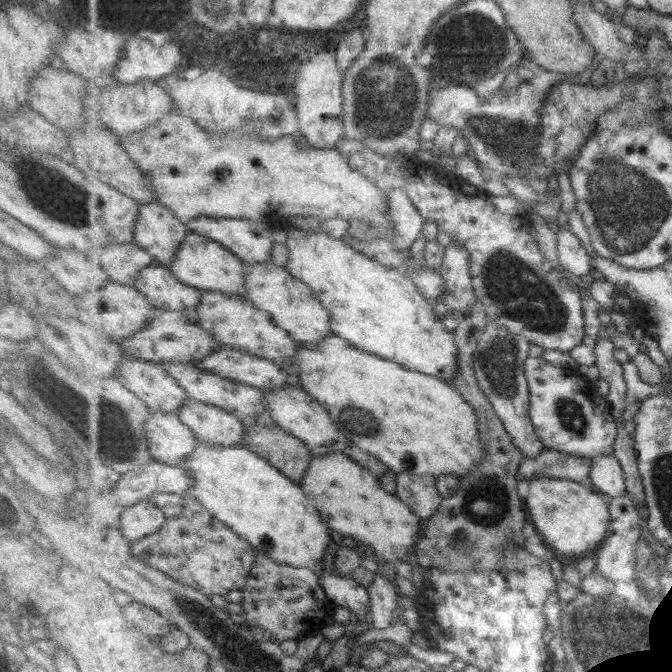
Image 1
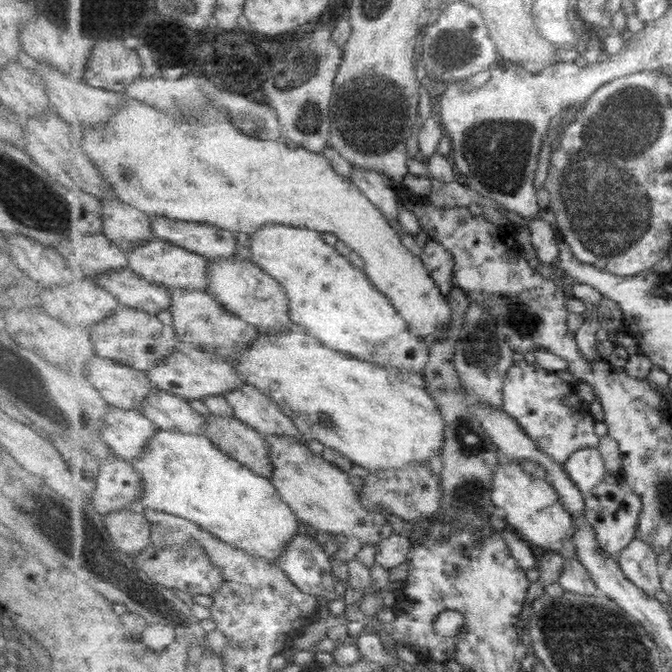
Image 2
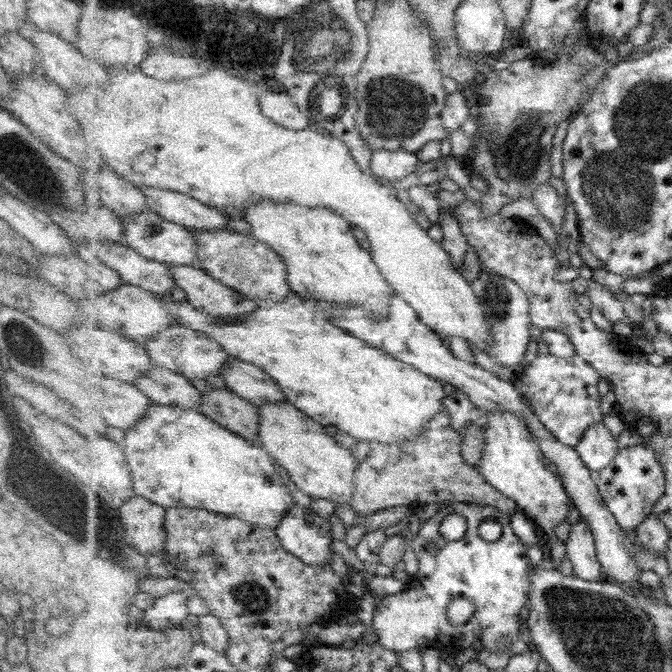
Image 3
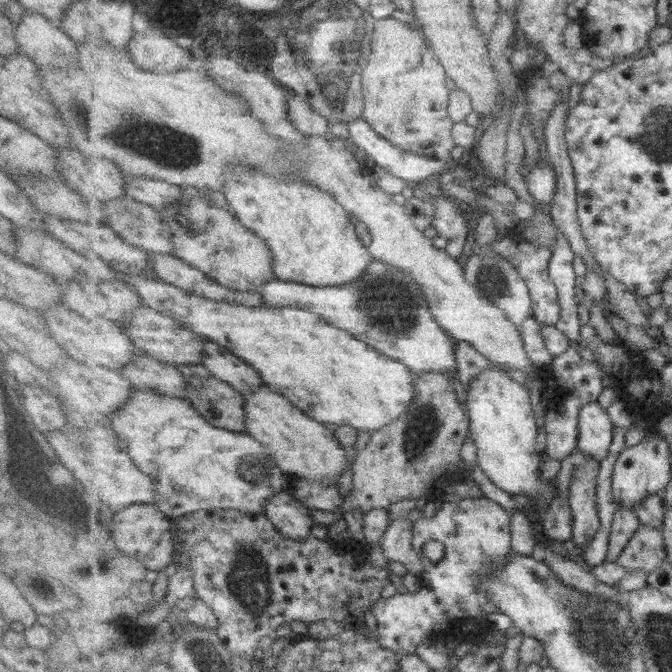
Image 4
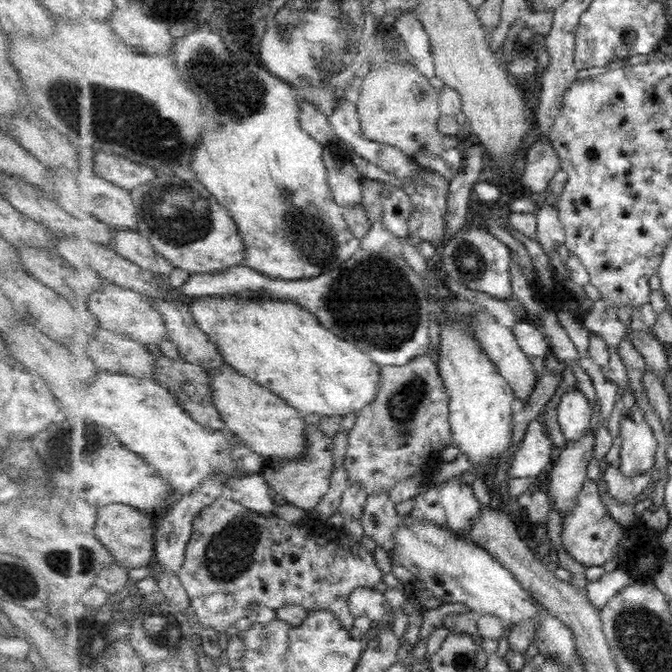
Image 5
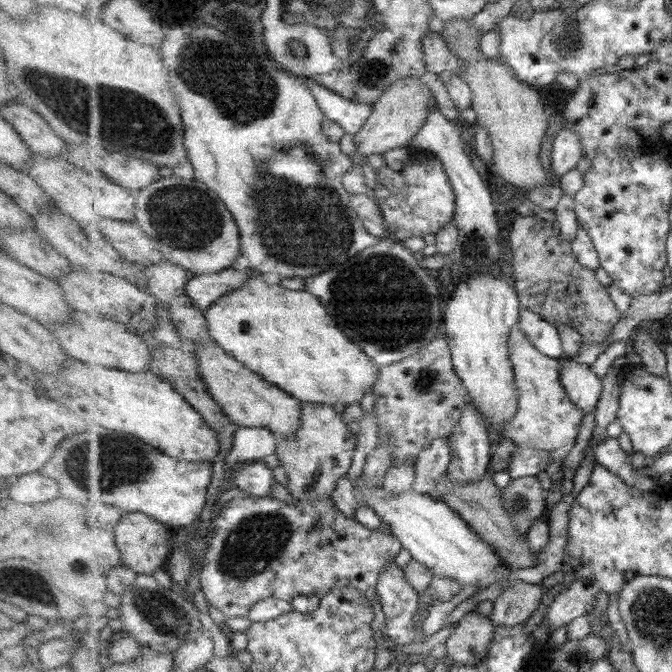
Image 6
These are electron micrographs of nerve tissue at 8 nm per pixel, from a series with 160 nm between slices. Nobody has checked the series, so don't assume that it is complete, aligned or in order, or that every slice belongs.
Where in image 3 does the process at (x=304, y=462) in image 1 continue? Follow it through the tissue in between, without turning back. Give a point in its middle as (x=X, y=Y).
(x=242, y=417)

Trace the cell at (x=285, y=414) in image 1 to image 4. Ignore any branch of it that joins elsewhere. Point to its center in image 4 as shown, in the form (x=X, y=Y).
(x=222, y=365)

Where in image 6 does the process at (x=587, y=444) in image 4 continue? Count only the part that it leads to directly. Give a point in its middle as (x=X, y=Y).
(x=584, y=387)

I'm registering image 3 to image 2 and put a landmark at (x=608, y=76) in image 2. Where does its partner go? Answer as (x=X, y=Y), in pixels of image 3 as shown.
(x=625, y=66)

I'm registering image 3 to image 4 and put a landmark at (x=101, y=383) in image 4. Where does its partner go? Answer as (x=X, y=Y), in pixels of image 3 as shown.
(x=99, y=381)

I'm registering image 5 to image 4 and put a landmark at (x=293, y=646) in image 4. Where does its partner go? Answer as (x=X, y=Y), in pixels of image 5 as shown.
(x=272, y=644)

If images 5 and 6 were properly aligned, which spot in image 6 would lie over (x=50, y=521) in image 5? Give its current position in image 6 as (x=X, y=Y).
(x=68, y=529)

